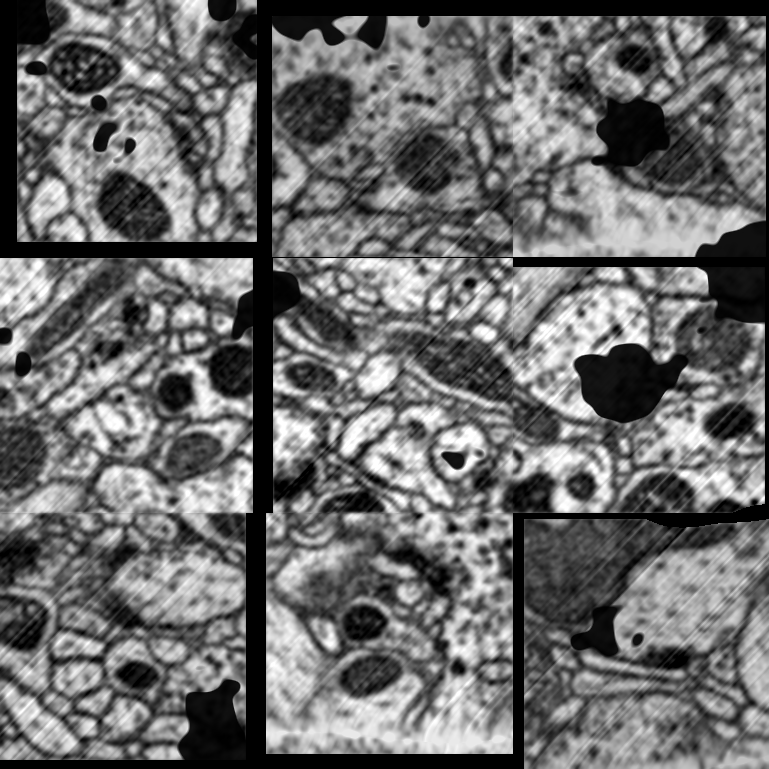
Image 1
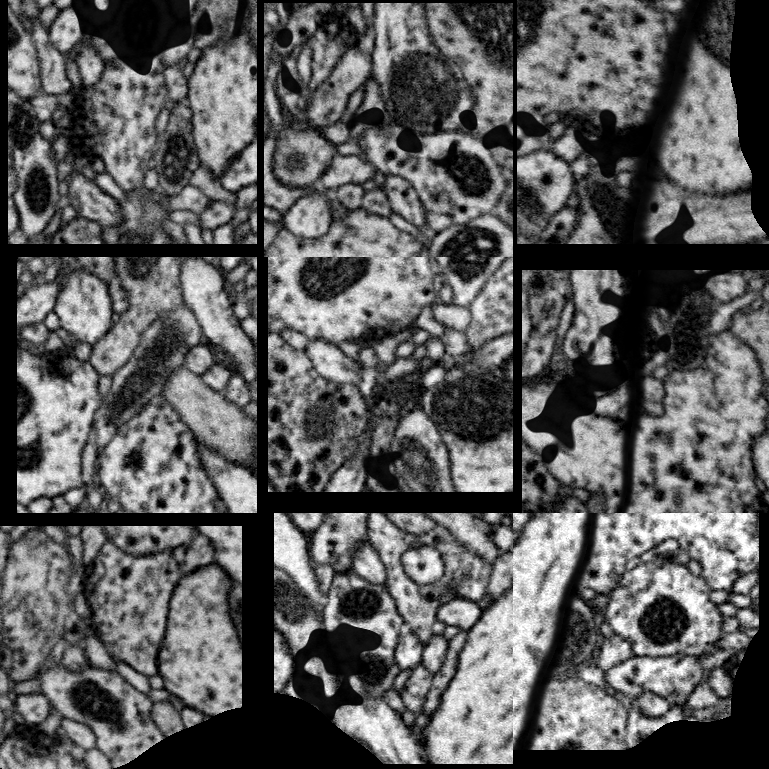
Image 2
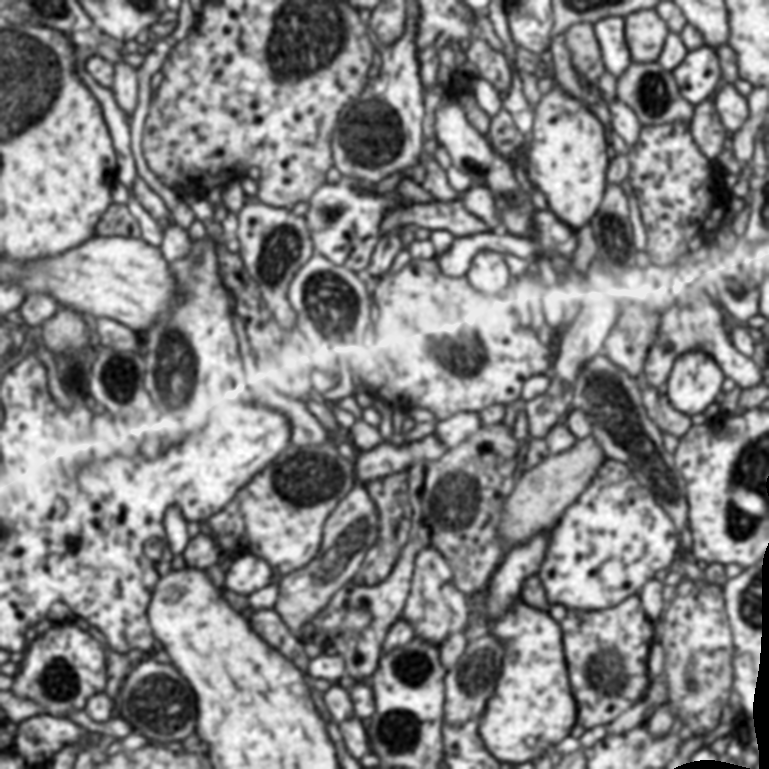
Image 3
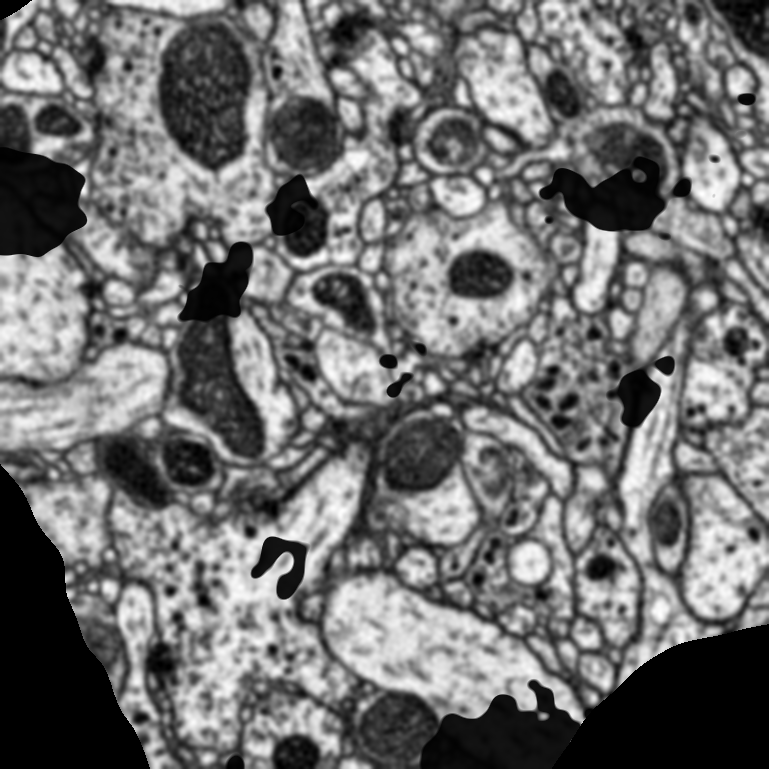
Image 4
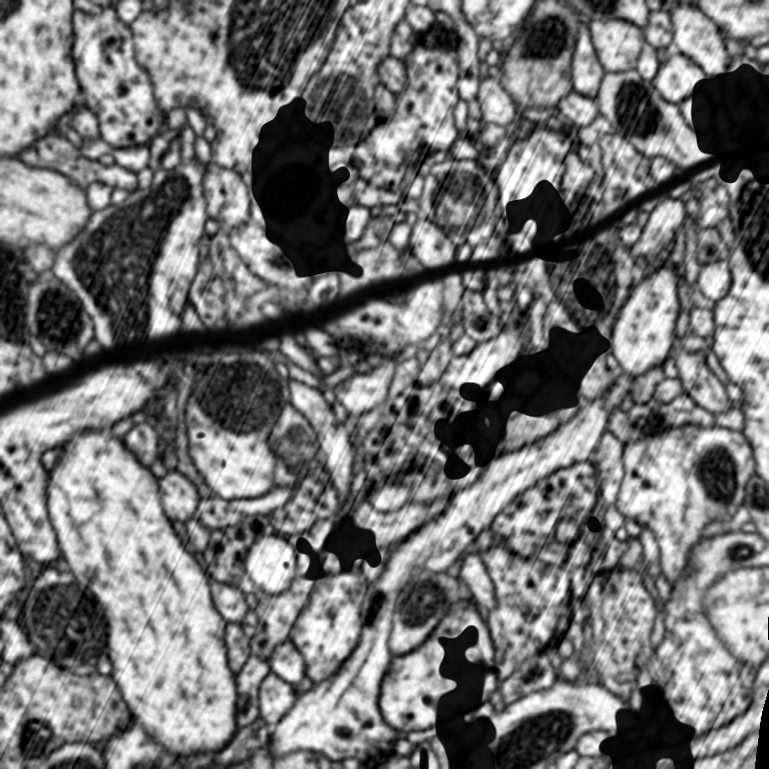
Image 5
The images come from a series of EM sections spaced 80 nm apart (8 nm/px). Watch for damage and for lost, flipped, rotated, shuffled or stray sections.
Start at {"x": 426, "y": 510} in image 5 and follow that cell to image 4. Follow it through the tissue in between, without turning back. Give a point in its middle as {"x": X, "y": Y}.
{"x": 593, "y": 481}

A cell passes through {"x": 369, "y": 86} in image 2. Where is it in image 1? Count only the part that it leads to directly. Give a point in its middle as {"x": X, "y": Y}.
{"x": 495, "y": 227}

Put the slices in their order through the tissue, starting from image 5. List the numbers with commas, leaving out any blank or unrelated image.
5, 4, 2, 3, 1

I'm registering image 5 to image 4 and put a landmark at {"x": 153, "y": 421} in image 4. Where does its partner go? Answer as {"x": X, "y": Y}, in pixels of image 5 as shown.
{"x": 55, "y": 263}

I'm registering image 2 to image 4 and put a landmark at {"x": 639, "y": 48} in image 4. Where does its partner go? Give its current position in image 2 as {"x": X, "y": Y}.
{"x": 85, "y": 142}

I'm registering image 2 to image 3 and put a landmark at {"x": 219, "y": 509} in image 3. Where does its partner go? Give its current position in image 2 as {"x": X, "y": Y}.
{"x": 559, "y": 479}

